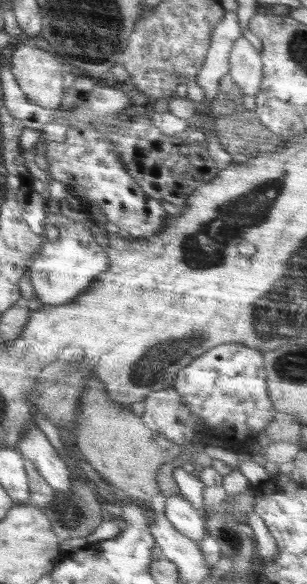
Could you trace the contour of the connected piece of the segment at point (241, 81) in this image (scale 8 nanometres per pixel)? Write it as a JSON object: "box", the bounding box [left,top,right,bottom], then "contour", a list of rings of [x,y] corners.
{"box":[228,35,263,96],"contour":[[[243,35],[233,43],[229,62],[228,75],[236,84],[237,93],[246,96],[257,94],[263,78],[262,60],[260,52]]]}

